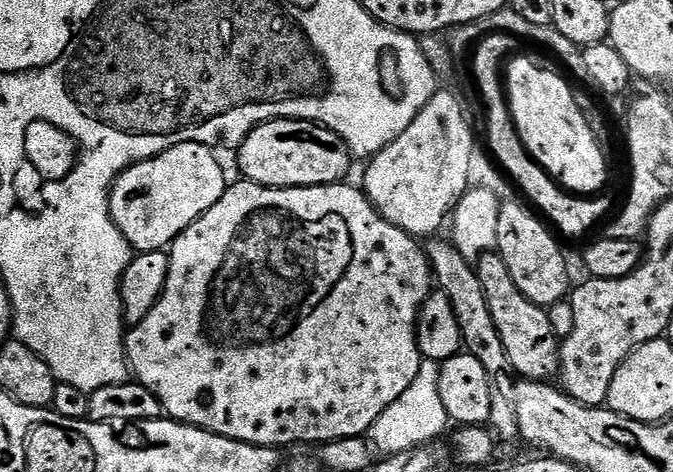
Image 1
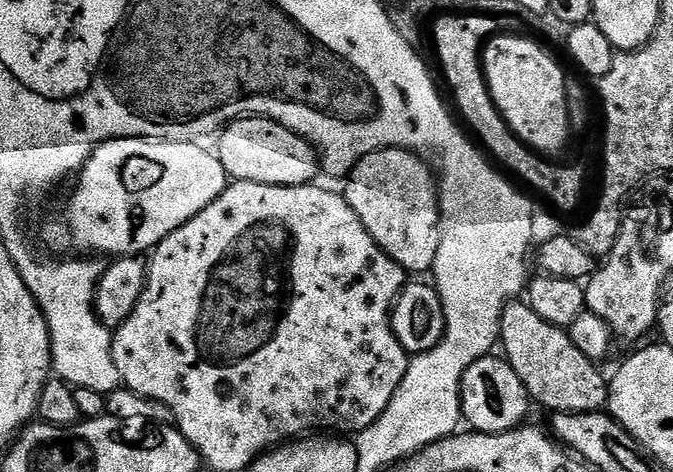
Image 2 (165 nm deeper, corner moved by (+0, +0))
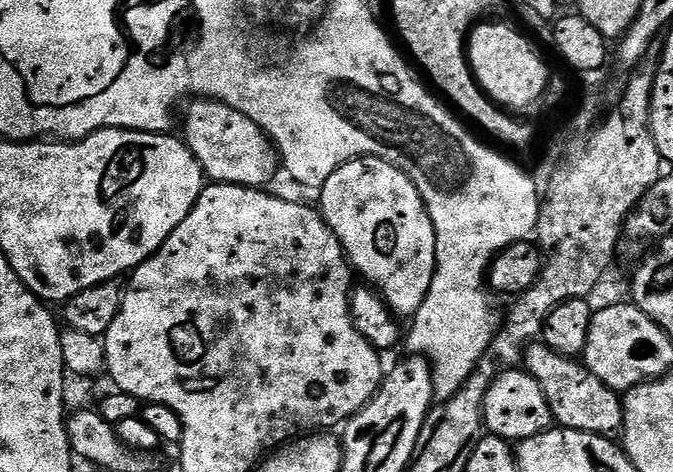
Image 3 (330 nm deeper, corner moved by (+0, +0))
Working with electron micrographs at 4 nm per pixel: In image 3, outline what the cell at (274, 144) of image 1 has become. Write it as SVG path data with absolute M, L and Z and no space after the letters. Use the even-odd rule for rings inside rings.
M196 98L184 116L182 139L204 170L209 181L218 184L241 184L244 188L263 189L278 172L276 145L246 114L216 100Z

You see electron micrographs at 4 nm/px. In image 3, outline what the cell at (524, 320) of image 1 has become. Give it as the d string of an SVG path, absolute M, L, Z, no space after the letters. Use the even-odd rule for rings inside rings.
M543 342L529 343L524 349L523 371L528 372L542 386L552 419L561 428L573 428L611 437L624 426L624 406L621 397L606 382L602 382L579 359L558 354Z

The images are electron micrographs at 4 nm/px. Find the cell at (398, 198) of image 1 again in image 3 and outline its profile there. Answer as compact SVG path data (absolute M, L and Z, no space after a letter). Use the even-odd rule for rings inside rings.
M360 156L334 170L318 189L318 196L318 211L339 238L355 275L378 290L397 317L415 316L436 273L436 235L407 172L389 160Z

